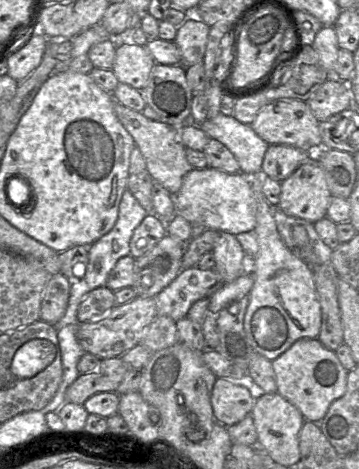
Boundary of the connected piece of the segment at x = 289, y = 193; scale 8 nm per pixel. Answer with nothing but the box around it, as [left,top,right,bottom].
[278,154,331,223]

